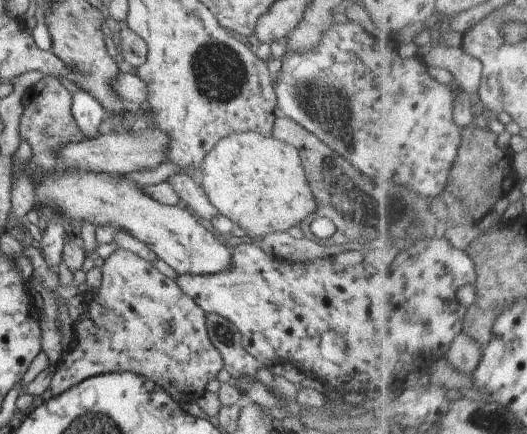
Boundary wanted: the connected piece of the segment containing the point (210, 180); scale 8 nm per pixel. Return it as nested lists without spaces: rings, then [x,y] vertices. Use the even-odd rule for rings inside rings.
[[[253,131],[224,136],[203,159],[198,182],[218,213],[247,230],[247,235],[265,237],[274,232],[287,232],[290,227],[316,211],[316,200],[299,161],[299,153],[290,144],[273,136],[263,137]]]

